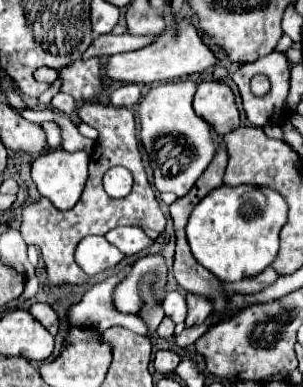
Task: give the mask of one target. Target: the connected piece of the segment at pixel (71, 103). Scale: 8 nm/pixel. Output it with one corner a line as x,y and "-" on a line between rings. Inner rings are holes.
57,93
53,97
53,101
51,101
51,107
57,109
57,111
61,111
61,113
65,113
65,115
73,115
79,109
77,101
71,95
67,95
67,93

